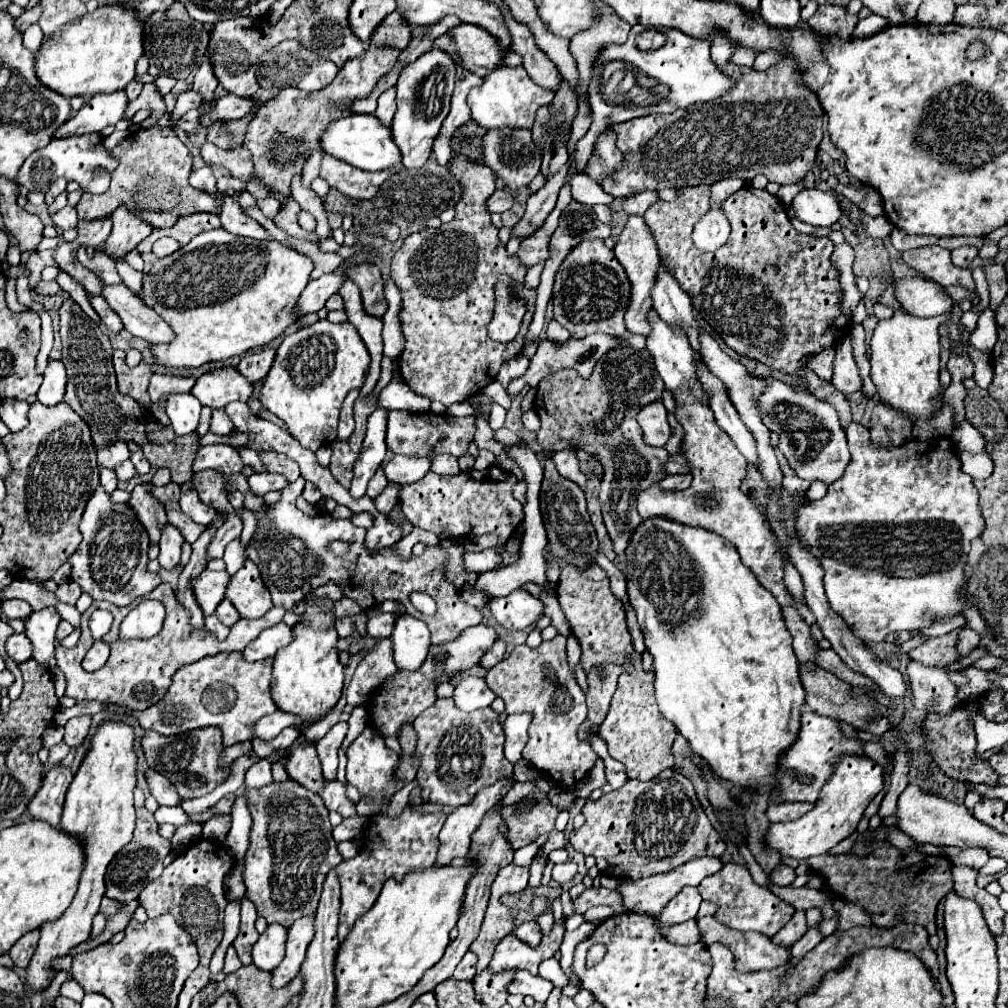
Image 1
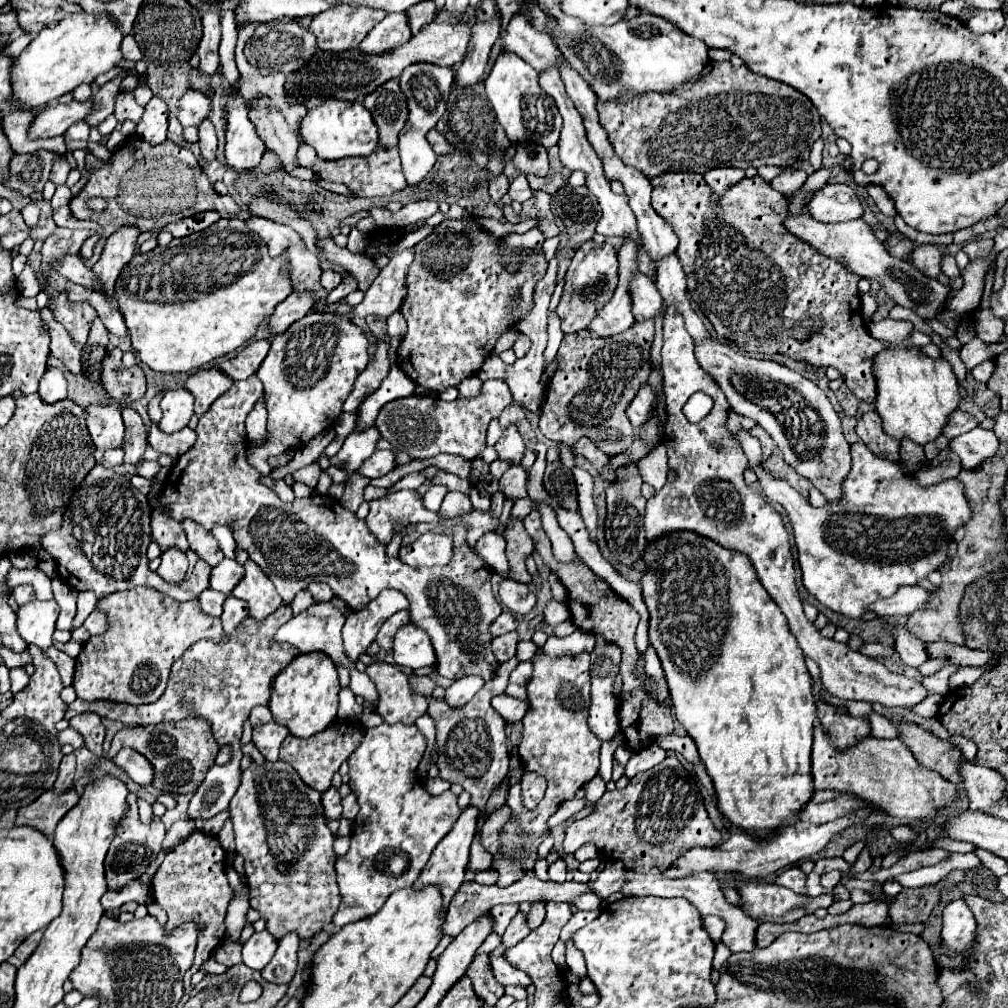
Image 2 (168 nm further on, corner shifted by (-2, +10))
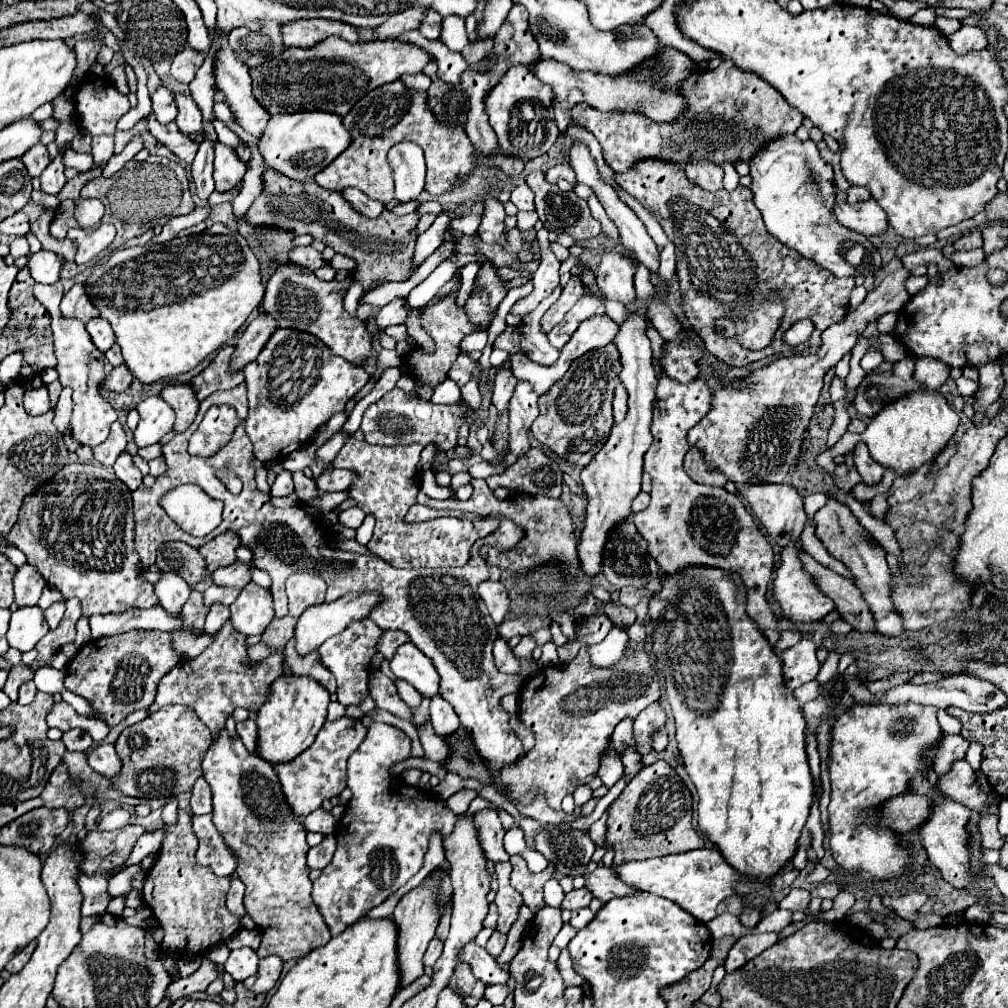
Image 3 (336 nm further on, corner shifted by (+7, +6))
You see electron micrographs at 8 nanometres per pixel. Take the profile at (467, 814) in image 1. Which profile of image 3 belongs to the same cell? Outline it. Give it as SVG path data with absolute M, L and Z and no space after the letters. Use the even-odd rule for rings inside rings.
M428 877L420 887L408 891L394 909L394 923L396 923L396 929L398 929L396 949L398 949L398 961L400 961L400 979L402 979L400 985L402 985L402 989L408 987L412 981L416 981L424 973L422 955L424 955L424 949L428 947L428 943L432 941L432 937L436 933L436 927L438 927L438 919L440 919L438 917L436 891L434 891L436 885L438 885L438 881Z

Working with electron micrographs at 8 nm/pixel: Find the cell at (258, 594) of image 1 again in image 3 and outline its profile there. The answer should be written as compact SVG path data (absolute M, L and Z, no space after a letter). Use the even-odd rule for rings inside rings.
M248 583L238 599L230 605L232 611L232 627L244 635L260 635L274 619L272 595L258 587L256 583Z

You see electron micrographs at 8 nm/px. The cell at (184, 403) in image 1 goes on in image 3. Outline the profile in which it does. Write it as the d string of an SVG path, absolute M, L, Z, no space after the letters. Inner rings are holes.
M160 395L148 397L136 405L140 415L138 427L134 429L134 443L136 447L148 447L158 443L174 425L174 411Z

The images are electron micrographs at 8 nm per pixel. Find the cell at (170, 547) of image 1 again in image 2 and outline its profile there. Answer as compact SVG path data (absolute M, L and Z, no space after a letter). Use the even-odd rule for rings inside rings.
M167 549L161 555L161 565L159 565L157 573L169 583L183 581L185 573L187 573L187 557L185 557L185 553L181 549Z

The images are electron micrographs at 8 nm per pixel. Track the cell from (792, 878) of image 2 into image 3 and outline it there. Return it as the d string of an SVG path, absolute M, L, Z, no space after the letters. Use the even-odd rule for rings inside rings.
M792 889L782 901L780 901L780 909L788 909L788 911L802 911L808 913L808 903L810 903L810 893L806 889Z

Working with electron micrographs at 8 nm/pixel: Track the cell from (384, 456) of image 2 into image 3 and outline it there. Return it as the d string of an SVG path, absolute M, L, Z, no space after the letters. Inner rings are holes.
M330 469L324 471L318 479L316 479L316 487L320 493L332 493L332 491L344 491L350 481L354 479L352 471L346 469Z

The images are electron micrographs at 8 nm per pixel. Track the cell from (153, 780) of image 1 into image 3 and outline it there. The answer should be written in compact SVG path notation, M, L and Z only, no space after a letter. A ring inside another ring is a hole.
M104 743L88 753L88 765L100 775L114 777L120 771L120 757L116 755L114 745Z

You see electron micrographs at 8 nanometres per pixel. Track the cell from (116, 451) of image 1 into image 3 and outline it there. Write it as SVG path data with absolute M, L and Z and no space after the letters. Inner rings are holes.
M50 283L50 285L34 285L34 297L48 309L50 317L52 317L52 337L54 337L54 353L58 359L56 371L60 375L60 385L62 387L70 387L72 399L74 399L74 409L72 409L72 437L80 443L80 445L100 445L102 441L106 441L110 425L116 421L116 409L100 395L100 385L106 377L104 373L104 353L100 353L88 331L86 325L82 321L76 319L64 319L60 313L60 299L64 295L62 283Z

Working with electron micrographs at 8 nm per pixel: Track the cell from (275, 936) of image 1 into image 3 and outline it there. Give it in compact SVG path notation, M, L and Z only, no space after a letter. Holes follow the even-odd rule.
M242 947L242 949L234 949L228 957L228 961L224 963L224 969L226 973L232 975L234 981L244 981L246 977L254 975L256 969L258 969L258 955L256 951L248 949L248 947Z

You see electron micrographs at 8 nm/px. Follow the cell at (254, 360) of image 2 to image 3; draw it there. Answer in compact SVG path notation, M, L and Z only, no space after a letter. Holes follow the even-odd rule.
M226 345L218 351L218 355L212 359L212 363L190 381L190 387L196 391L196 399L204 401L210 393L220 389L232 389L244 381L242 373L228 373L228 363L234 347Z

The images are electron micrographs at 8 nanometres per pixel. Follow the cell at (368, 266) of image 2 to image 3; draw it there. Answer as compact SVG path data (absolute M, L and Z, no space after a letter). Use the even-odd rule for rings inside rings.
M310 245L308 247L296 247L296 249L292 249L288 253L288 261L294 263L294 265L302 265L306 269L312 269L312 271L328 265L328 263L322 261L322 255L314 247L310 247Z

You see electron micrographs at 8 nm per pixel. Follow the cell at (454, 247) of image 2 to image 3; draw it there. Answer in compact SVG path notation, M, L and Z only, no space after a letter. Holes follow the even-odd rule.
M450 295L446 297L444 301L440 301L438 305L432 305L432 307L424 307L420 309L420 321L422 321L422 327L432 335L432 339L436 341L436 351L434 353L426 353L422 349L412 349L404 361L408 365L408 371L422 379L422 383L430 385L430 387L436 387L438 383L442 383L446 377L448 377L448 371L450 371L450 365L456 361L458 353L460 353L460 341L464 335L468 333L474 333L476 331L476 325L470 323L468 315L464 309L458 309L456 307L456 295Z

